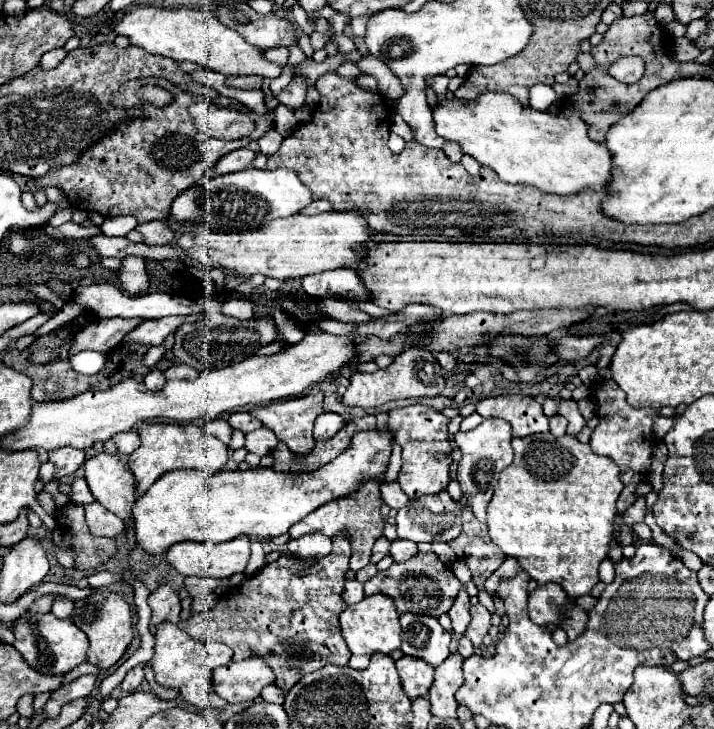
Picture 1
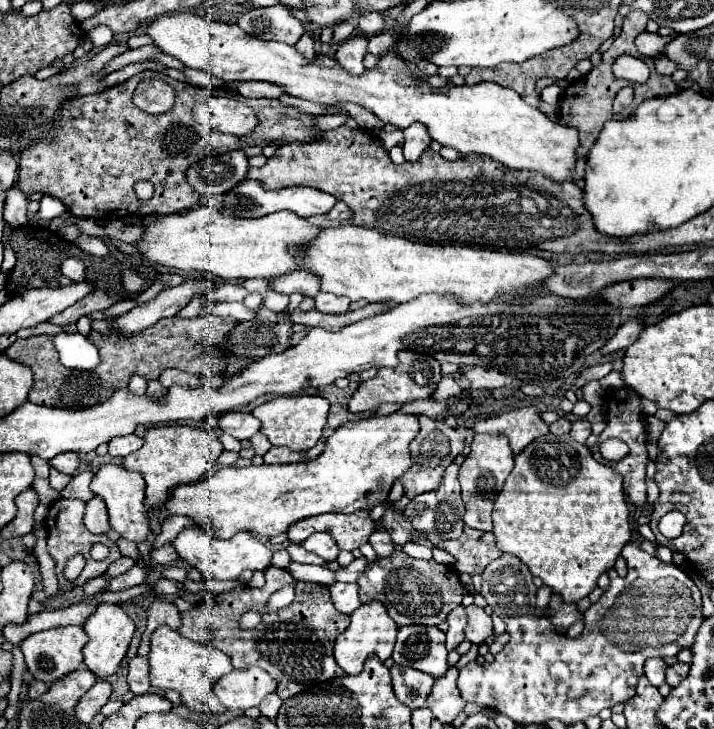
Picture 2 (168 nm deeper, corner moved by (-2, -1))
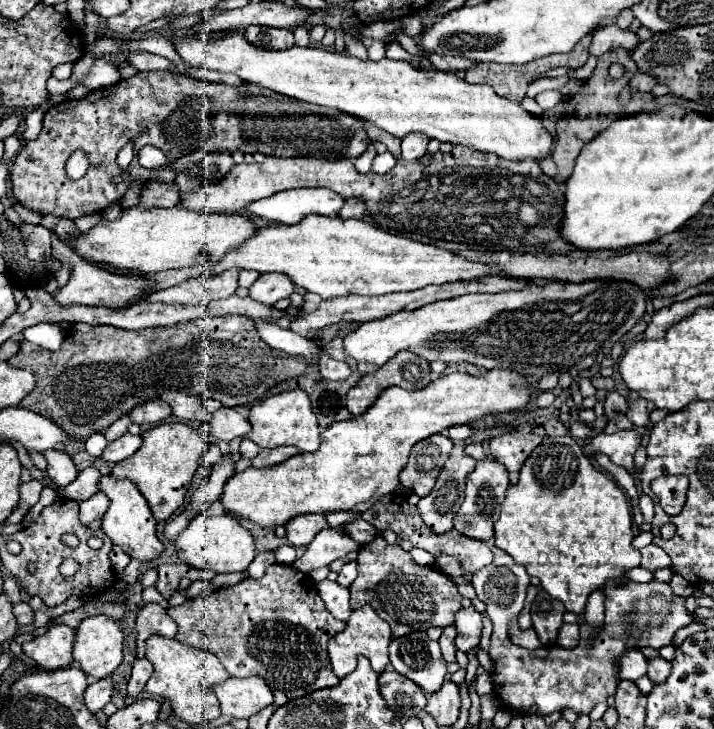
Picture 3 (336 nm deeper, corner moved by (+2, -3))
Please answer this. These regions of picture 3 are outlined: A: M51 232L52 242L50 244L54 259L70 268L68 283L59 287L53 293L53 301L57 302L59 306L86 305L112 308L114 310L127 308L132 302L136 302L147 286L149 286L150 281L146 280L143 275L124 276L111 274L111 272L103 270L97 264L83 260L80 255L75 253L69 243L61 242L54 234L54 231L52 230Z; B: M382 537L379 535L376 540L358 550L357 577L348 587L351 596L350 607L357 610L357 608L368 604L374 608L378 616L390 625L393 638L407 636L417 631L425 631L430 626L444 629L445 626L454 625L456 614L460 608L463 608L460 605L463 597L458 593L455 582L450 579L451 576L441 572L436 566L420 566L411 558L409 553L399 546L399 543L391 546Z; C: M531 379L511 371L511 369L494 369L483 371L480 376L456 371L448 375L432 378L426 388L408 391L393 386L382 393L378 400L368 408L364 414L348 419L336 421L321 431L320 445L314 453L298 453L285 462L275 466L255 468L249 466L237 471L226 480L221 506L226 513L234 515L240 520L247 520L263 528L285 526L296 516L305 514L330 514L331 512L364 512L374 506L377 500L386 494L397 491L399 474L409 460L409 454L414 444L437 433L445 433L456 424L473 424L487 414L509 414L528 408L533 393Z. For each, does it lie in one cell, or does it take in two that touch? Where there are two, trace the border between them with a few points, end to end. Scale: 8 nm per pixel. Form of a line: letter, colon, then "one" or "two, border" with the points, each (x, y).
A: one
B: one
C: one

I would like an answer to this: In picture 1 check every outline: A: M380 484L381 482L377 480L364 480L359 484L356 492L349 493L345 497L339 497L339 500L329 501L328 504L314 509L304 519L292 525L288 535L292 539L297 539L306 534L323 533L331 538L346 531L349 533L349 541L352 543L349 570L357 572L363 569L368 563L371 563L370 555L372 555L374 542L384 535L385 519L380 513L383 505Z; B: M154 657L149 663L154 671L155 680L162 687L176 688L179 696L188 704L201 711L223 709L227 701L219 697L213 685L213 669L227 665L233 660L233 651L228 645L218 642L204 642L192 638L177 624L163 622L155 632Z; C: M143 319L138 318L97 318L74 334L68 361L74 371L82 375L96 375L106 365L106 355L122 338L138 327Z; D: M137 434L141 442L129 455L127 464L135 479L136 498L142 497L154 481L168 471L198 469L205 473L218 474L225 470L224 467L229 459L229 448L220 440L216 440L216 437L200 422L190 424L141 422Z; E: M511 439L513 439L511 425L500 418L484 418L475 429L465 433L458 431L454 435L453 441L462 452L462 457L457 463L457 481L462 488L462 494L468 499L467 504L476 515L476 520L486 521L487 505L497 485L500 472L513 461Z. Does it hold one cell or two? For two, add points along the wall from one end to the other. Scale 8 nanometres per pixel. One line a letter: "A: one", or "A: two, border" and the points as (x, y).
A: one
B: one
C: two, border (103, 354), (99, 351), (84, 349), (69, 355)
D: one
E: one

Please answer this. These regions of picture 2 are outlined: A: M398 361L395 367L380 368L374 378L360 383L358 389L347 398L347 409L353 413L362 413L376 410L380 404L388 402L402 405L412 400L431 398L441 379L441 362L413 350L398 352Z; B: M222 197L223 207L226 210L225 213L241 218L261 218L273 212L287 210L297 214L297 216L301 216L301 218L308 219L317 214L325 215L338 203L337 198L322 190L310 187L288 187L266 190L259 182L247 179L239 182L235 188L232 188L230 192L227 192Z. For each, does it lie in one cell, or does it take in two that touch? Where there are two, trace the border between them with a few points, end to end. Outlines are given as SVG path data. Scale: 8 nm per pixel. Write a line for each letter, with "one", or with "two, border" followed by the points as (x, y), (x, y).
A: one
B: one

